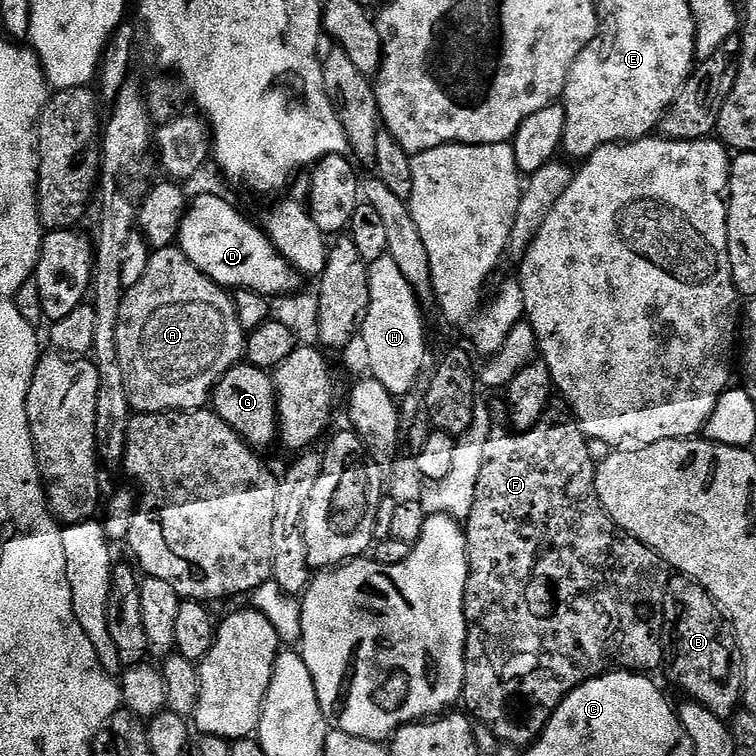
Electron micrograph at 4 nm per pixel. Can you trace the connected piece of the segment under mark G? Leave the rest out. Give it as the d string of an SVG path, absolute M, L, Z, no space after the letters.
M251 363L235 364L212 391L211 407L236 433L257 449L264 448L278 436L278 405L276 385L265 369Z

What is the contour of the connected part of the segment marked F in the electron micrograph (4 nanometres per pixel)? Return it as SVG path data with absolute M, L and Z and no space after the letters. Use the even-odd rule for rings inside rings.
M567 411L556 412L543 416L538 423L529 430L529 432L515 432L507 430L501 436L493 435L488 441L488 448L485 450L484 465L481 468L481 476L478 478L477 496L472 514L466 521L466 535L468 537L468 589L466 590L466 598L464 599L464 613L466 614L466 622L468 623L468 633L466 634L466 654L464 661L466 662L466 678L464 679L464 698L463 703L468 704L467 711L479 723L485 724L492 731L497 741L508 744L524 744L523 746L531 746L535 744L536 739L544 733L544 728L550 722L550 718L554 714L554 710L558 710L558 706L565 700L571 692L575 690L579 684L583 684L586 680L593 680L596 676L602 676L606 672L613 670L623 670L626 672L638 672L641 674L655 673L655 668L659 664L663 665L666 660L666 640L664 637L664 602L665 595L668 592L669 582L672 577L670 566L661 558L660 553L654 551L651 547L644 544L638 538L634 538L629 532L623 532L618 525L608 516L607 510L600 505L600 495L596 492L596 470L598 464L592 460L590 450L588 449L589 437L584 435L584 429Z

